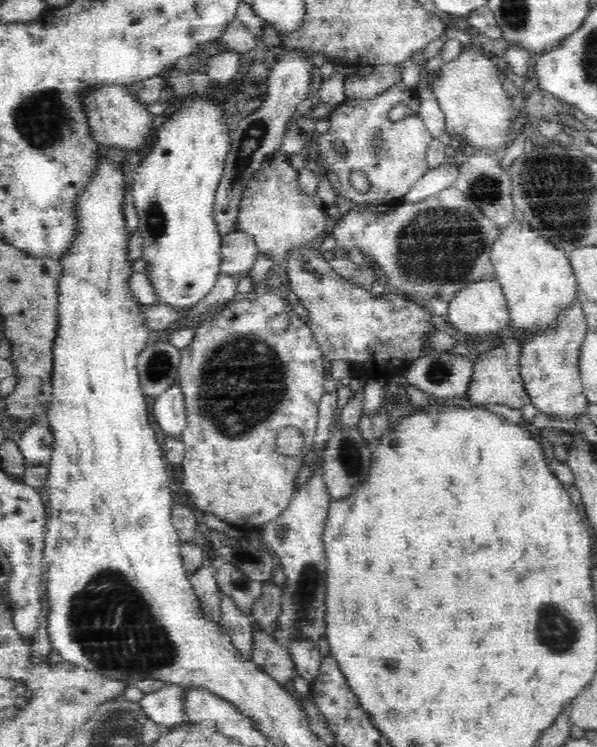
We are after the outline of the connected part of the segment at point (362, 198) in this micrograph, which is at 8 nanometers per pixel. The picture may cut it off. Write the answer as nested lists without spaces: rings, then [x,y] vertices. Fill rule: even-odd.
[[[397,83],[382,92],[378,92],[374,98],[350,98],[344,99],[342,103],[334,107],[327,117],[329,128],[326,132],[320,132],[314,147],[320,151],[327,164],[334,169],[341,184],[341,194],[347,207],[366,210],[374,206],[388,204],[392,200],[402,198],[412,185],[426,170],[427,148],[430,142],[430,132],[424,125],[422,117],[418,115],[420,100],[415,89],[406,88],[405,84]],[[404,105],[412,110],[412,114],[398,122],[391,122],[388,112],[396,106]],[[372,138],[385,138],[387,140],[387,154],[378,157],[368,147]],[[343,141],[347,153],[345,157],[338,157],[332,142]],[[360,170],[366,174],[370,188],[367,192],[356,190],[350,183],[350,174]]]

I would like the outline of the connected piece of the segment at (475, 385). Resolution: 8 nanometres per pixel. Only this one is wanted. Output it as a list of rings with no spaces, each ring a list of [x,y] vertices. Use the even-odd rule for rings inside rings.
[[[508,328],[503,331],[502,344],[478,354],[476,364],[470,384],[470,389],[465,397],[465,401],[472,404],[504,404],[506,406],[521,409],[531,403],[530,396],[526,391],[526,385],[521,377],[522,348],[523,343],[516,338],[518,333],[514,333]]]

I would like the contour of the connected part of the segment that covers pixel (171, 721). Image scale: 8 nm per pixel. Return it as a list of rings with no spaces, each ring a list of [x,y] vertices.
[[[165,683],[164,688],[153,693],[143,694],[142,699],[136,703],[142,713],[156,724],[176,726],[185,721],[182,710],[181,686]]]

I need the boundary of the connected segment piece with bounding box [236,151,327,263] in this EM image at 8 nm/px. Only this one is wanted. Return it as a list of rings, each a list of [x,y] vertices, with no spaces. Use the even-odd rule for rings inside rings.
[[[274,151],[267,155],[262,166],[249,180],[240,203],[240,212],[237,218],[236,228],[249,232],[254,238],[259,252],[267,252],[274,257],[275,262],[282,263],[286,258],[286,250],[292,244],[309,244],[324,230],[326,226],[325,211],[316,206],[310,199],[311,196],[304,194],[296,181],[297,171],[288,164],[287,155],[280,151]]]

